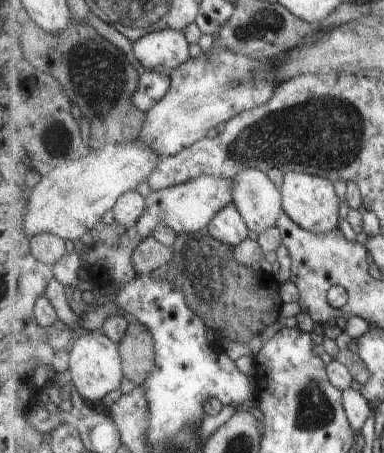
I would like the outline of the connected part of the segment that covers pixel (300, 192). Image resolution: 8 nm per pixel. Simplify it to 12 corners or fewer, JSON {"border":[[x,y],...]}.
{"border":[[294,170],[287,214],[322,234],[339,226],[343,198],[330,178]]}

